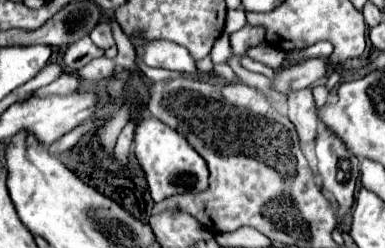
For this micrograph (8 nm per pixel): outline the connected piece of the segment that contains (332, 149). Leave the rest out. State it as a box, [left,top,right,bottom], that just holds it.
[316,127,360,209]

